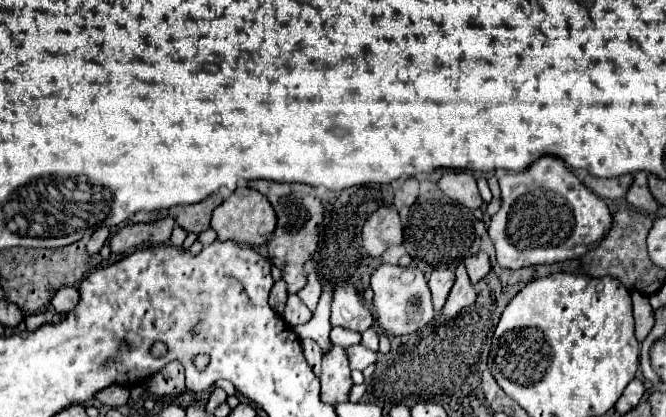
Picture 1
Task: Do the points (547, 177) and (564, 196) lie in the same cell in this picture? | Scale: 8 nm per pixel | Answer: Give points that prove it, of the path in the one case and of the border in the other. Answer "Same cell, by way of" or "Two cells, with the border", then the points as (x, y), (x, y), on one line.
Same cell, by way of (558, 186)

